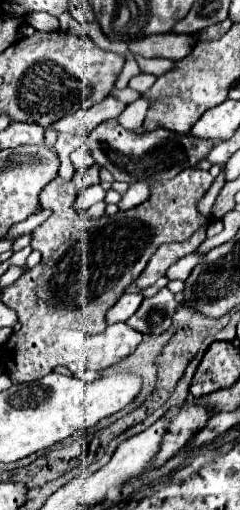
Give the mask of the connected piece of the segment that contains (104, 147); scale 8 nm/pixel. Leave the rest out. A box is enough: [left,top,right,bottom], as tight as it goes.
[55,119,213,183]

